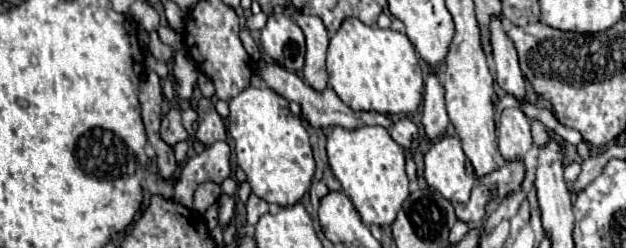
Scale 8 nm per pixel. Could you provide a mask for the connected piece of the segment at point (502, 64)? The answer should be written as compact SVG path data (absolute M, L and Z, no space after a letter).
M499 19L491 21L491 47L497 85L515 99L525 99L525 77L519 69L517 51Z

